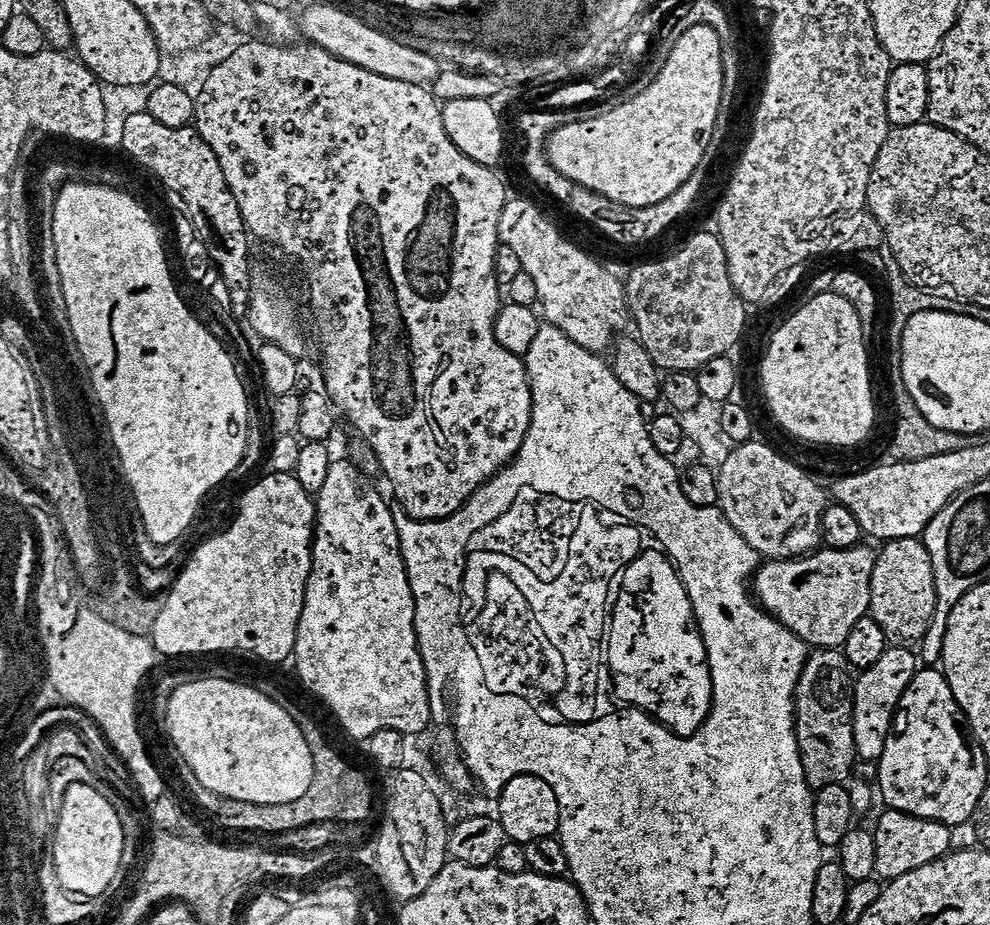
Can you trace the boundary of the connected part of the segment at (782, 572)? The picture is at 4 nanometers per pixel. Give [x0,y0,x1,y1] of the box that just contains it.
[754,546,877,650]

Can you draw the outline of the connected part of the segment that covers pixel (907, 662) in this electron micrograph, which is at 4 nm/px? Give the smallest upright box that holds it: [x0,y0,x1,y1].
[854,647,918,761]

